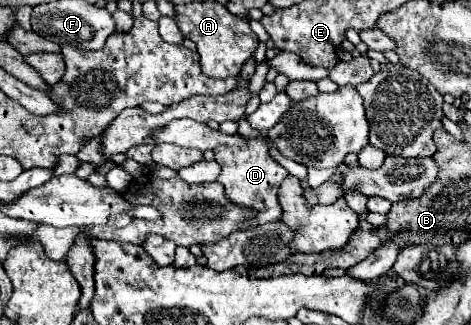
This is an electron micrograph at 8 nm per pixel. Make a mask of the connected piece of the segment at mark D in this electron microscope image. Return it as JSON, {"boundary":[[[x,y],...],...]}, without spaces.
{"boundary":[[[263,137],[263,139],[247,139],[247,147],[241,147],[241,149],[223,149],[223,147],[215,149],[215,161],[221,165],[221,175],[217,177],[217,181],[223,183],[227,197],[235,205],[257,209],[257,217],[249,223],[243,223],[239,229],[249,229],[249,227],[257,227],[257,225],[281,219],[277,191],[289,173],[283,165],[279,165],[269,155],[271,145],[273,145],[271,139]]]}

